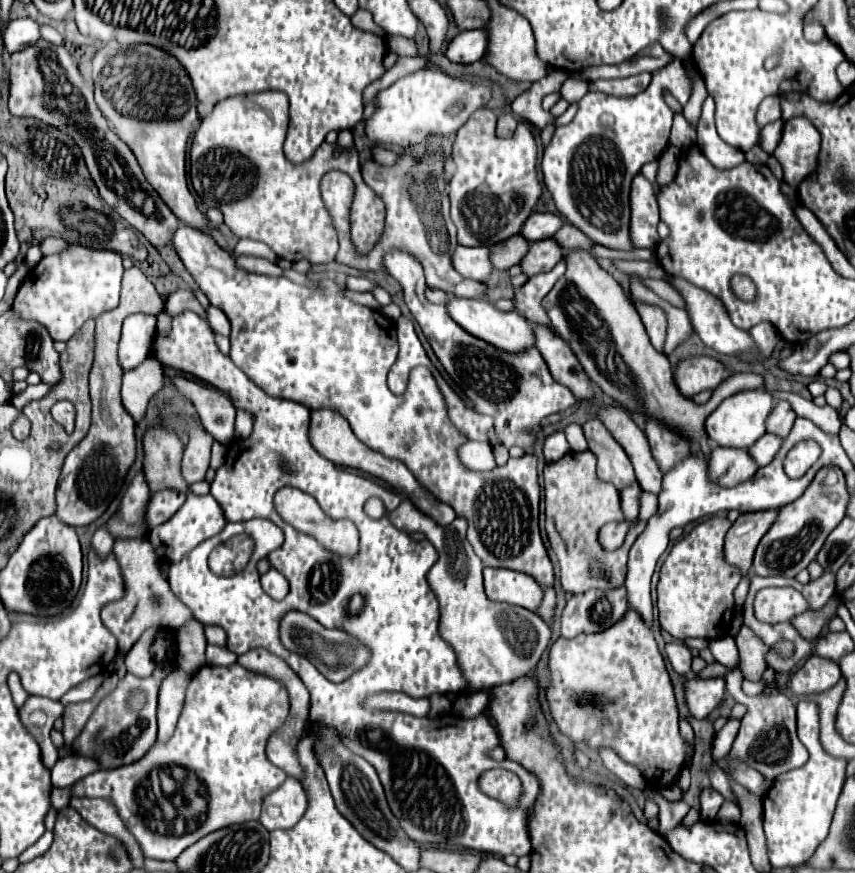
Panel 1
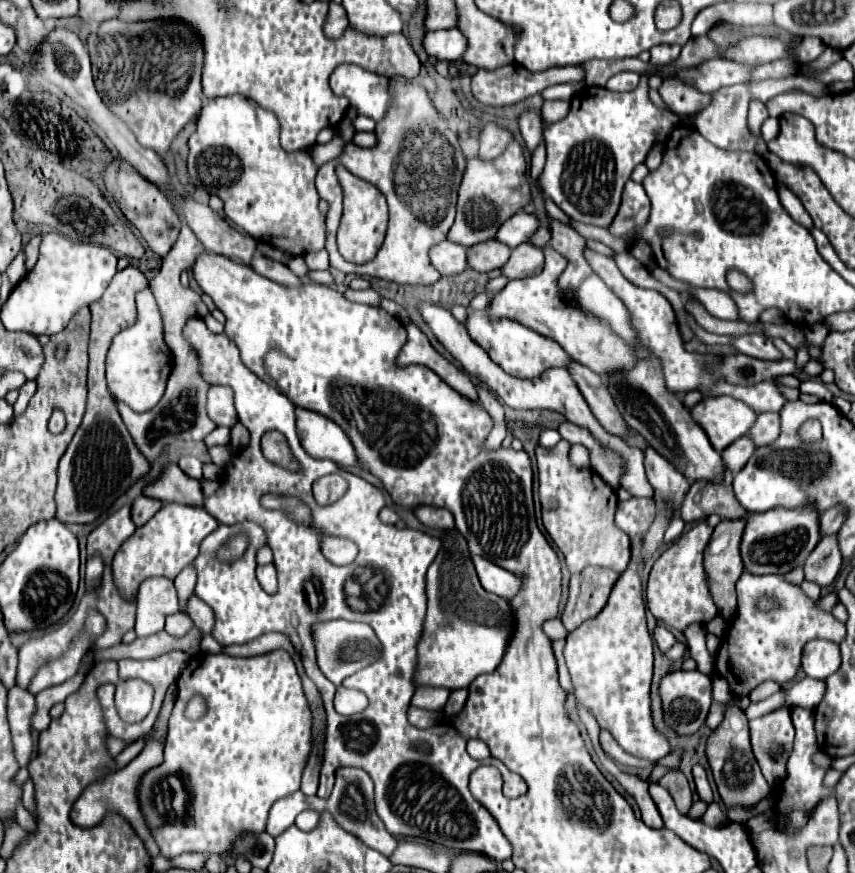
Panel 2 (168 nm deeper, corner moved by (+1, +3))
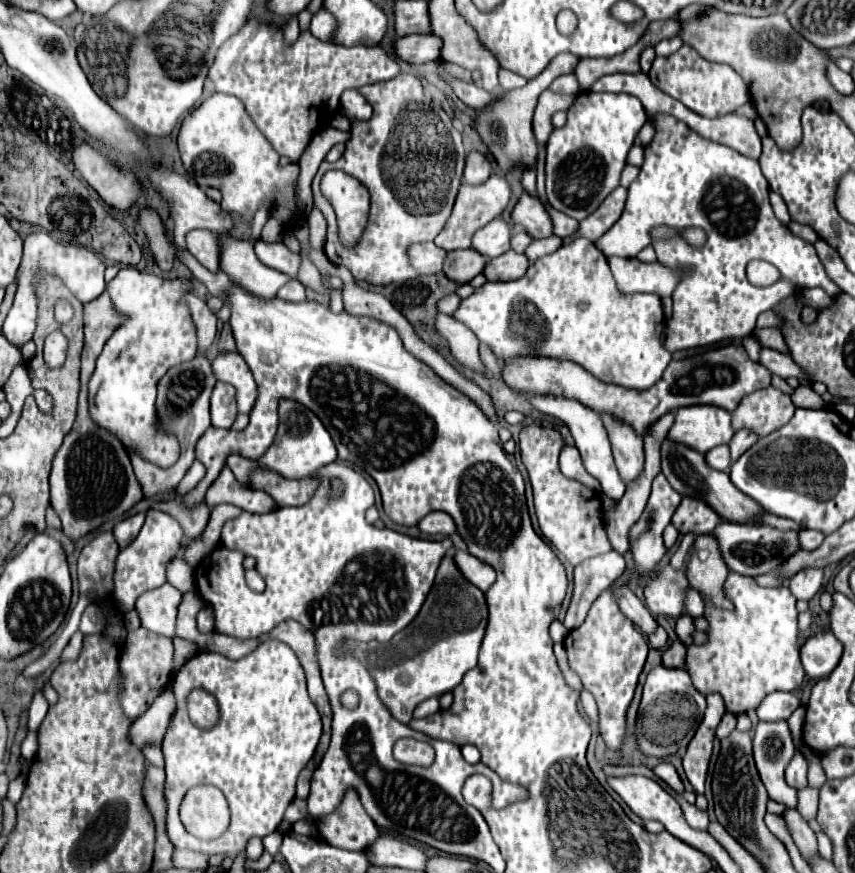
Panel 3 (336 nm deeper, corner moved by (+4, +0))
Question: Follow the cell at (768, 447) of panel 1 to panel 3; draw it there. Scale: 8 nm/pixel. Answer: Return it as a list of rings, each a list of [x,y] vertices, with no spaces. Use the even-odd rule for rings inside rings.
[[[727,445],[711,449],[709,453],[705,453],[705,459],[707,459],[709,467],[719,469],[719,471],[729,471],[729,467],[731,467],[731,455],[729,455],[729,447]]]

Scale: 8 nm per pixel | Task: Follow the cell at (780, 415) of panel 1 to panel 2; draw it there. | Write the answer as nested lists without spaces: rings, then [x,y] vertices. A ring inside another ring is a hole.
[[[762,412],[762,414],[758,414],[756,422],[752,424],[752,430],[748,432],[748,438],[756,446],[770,444],[772,440],[776,440],[776,434],[780,434],[780,420],[778,418],[780,418],[778,412]]]

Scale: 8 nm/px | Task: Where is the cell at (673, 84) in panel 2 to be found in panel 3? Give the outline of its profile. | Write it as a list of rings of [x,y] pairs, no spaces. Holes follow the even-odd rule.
[[[683,45],[677,53],[669,57],[655,57],[653,67],[649,71],[649,79],[667,95],[681,101],[687,109],[703,117],[719,117],[731,111],[737,111],[745,105],[751,95],[747,83],[733,71],[729,65],[719,65],[703,59],[693,47]]]

